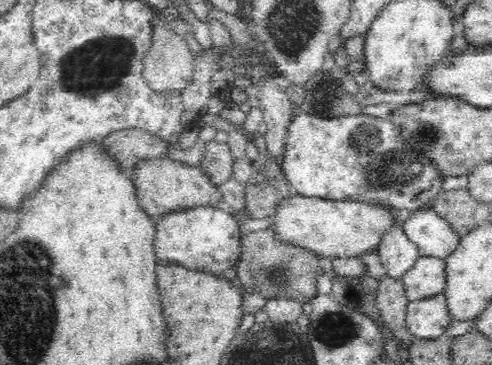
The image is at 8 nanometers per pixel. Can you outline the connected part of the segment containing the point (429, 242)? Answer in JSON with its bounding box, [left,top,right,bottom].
[402,208,463,259]

